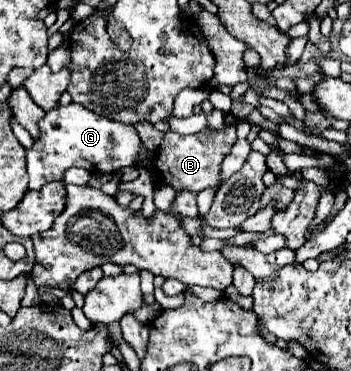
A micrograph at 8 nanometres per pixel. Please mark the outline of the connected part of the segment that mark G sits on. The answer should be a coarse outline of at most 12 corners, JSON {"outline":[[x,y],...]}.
{"outline":[[57,105],[27,149],[29,189],[135,165],[133,125]]}

